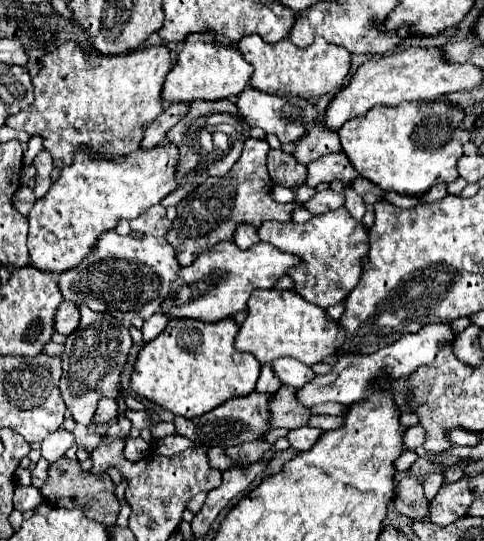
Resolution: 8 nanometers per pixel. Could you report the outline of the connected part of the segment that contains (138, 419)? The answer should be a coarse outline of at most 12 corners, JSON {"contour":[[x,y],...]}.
{"contour":[[148,411],[126,415],[136,429],[146,429],[152,425]]}

